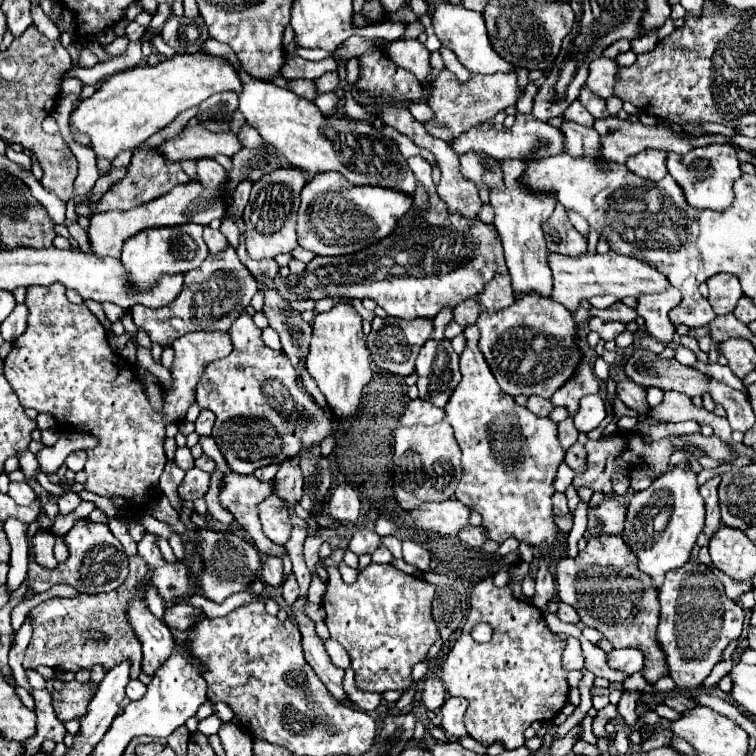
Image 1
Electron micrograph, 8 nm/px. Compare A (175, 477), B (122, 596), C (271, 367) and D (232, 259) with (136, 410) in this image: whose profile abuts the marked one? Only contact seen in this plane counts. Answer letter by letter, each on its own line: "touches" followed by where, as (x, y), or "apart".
A: touches (161, 473)
B: apart
C: touches (211, 362)
D: touches (198, 331)

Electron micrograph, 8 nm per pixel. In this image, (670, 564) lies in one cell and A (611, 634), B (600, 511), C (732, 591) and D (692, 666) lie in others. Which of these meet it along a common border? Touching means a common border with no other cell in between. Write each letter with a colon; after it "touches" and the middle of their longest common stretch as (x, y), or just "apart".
A: touches (636, 563)
B: touches (624, 518)
C: apart
D: touches (672, 570)

